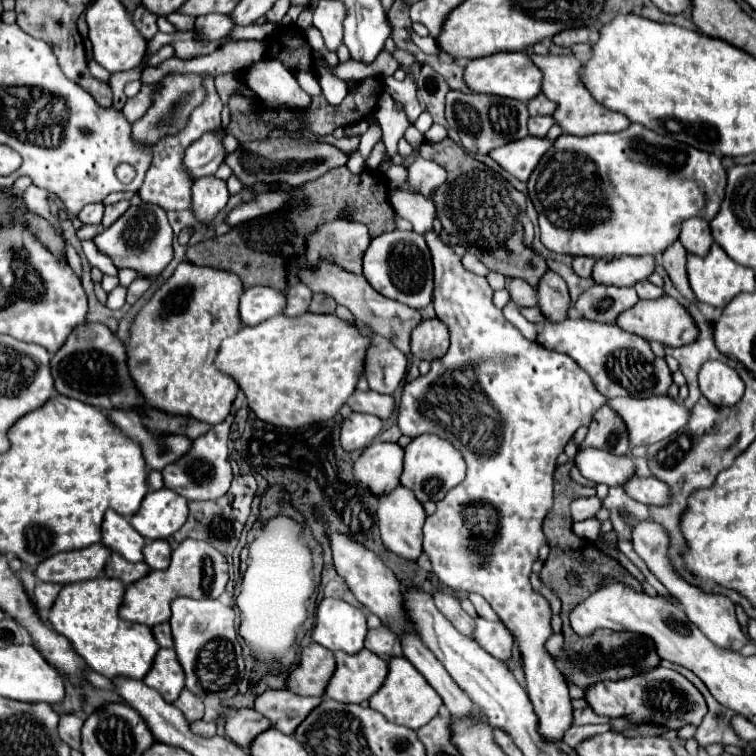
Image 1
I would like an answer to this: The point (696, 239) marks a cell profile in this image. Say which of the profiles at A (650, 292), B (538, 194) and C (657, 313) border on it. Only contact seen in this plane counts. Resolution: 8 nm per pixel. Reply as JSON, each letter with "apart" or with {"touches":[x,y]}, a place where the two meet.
{"A":"apart","B":{"touches":[683,221]},"C":"apart"}

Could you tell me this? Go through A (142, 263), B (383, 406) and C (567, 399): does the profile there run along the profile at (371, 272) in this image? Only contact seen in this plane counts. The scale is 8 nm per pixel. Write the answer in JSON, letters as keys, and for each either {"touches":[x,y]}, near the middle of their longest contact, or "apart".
{"A":"apart","B":"apart","C":{"touches":[432,265]}}

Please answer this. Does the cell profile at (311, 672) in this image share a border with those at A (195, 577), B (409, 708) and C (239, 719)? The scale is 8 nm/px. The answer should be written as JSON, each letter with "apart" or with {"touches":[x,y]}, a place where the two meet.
{"A":"apart","B":"apart","C":"apart"}

